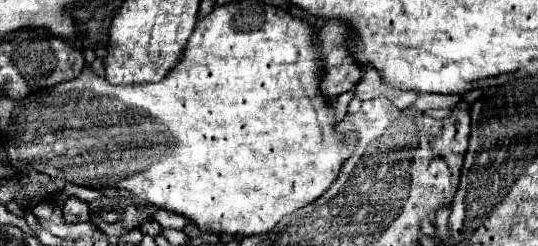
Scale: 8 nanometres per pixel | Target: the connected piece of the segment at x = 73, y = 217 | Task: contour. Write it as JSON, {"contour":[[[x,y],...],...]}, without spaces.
{"contour":[[[68,198],[60,210],[62,210],[66,224],[76,224],[76,222],[88,220],[88,206],[76,198]]]}

